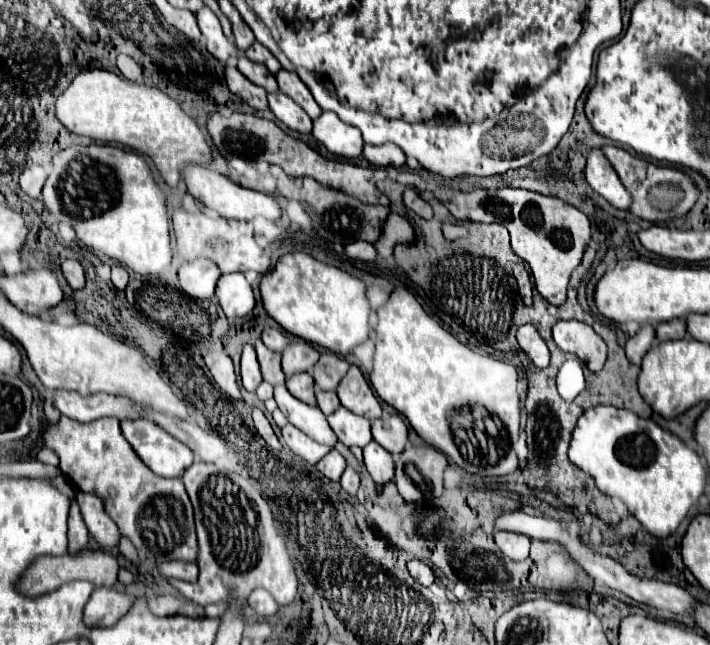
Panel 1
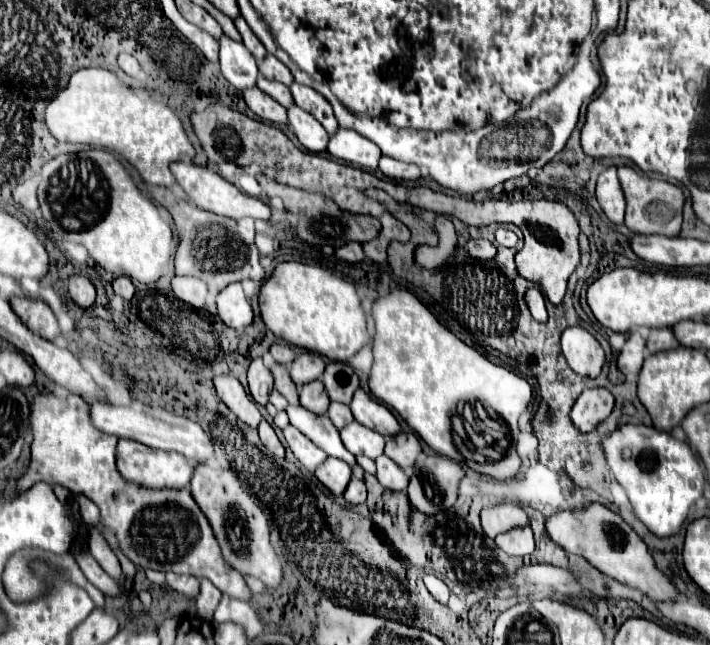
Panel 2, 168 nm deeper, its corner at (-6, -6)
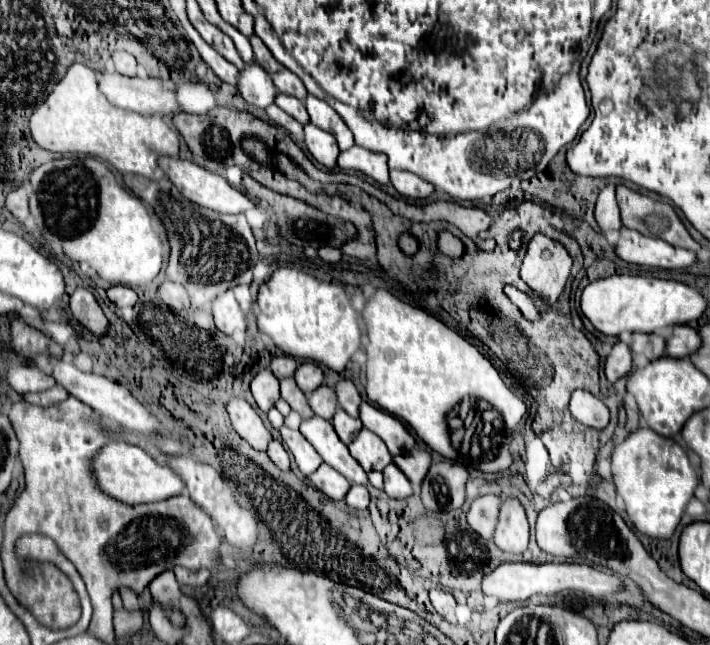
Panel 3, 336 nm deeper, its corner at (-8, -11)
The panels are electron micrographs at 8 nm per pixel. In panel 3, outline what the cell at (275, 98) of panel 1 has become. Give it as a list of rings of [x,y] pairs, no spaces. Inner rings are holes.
[[[311,122],[305,124],[305,146],[319,164],[323,164],[327,168],[337,166],[339,148],[337,148],[335,138]]]

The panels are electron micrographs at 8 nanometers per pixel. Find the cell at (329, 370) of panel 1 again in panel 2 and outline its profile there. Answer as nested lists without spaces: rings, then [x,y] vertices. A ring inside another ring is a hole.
[[[331,361],[325,367],[321,381],[323,381],[331,401],[339,401],[339,403],[347,403],[347,405],[351,403],[351,397],[359,387],[359,379],[357,379],[353,367],[347,363],[337,363],[337,361]]]

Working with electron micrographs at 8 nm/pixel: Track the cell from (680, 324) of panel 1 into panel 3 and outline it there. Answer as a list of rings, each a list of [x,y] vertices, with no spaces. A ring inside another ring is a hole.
[[[633,334],[631,352],[643,354],[649,360],[657,360],[659,356],[665,354],[665,340],[657,334]]]

